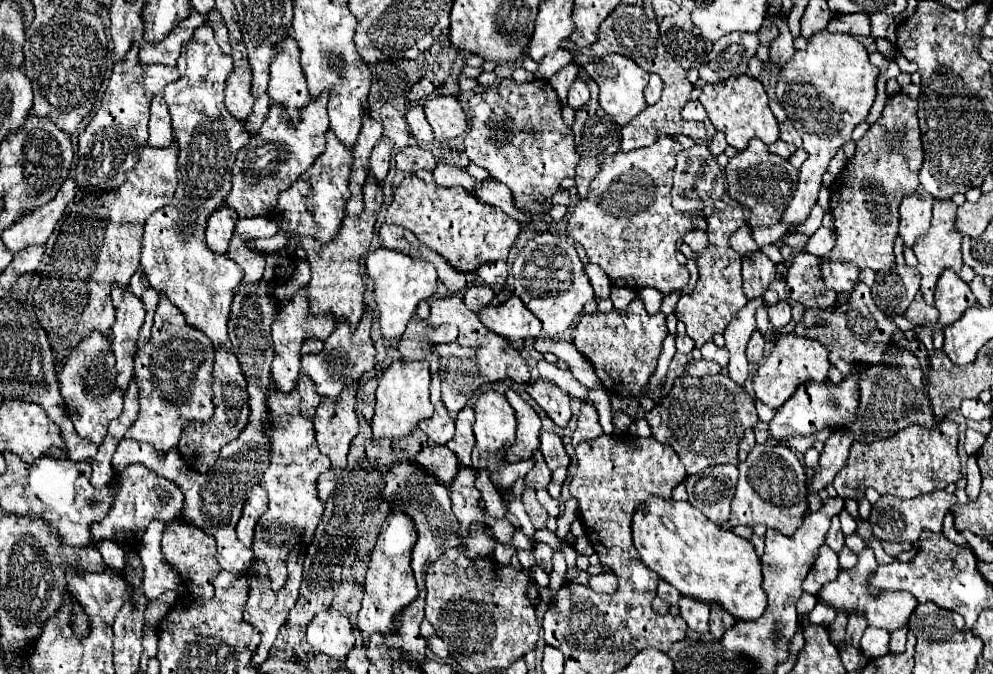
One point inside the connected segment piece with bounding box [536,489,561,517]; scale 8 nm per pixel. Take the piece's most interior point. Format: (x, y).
(551, 505)

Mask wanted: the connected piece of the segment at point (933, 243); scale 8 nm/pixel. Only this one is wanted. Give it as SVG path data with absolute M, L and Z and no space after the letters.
M937 199L933 203L933 217L931 217L931 227L929 231L925 233L925 237L915 243L913 251L915 251L915 257L919 261L917 269L921 273L921 293L925 297L925 301L929 305L933 305L933 291L935 291L935 283L941 275L943 269L953 269L955 273L959 273L959 269L963 267L963 259L961 259L961 239L963 235L959 235L959 231L955 231L955 211L957 211L957 205L947 199Z

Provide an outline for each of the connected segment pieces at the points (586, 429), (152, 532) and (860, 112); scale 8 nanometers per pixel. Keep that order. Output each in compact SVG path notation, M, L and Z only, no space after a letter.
M583 401L581 411L579 411L579 419L577 419L577 429L573 431L575 445L579 445L581 441L587 441L587 439L595 439L599 435L603 435L603 429L599 425L597 409L593 407L593 403Z
M151 521L139 547L139 557L145 567L145 577L143 577L141 587L143 587L143 595L147 595L149 601L157 599L167 589L177 591L181 583L178 572L164 559L161 550L163 529L165 529L165 523Z
M821 31L821 33L813 35L807 43L807 49L797 51L787 61L783 71L779 73L777 99L781 101L787 117L795 125L797 133L803 137L803 149L809 153L807 161L799 169L799 185L797 185L795 197L789 203L789 207L787 207L787 211L783 213L783 219L781 219L783 223L789 223L789 227L787 227L789 235L793 235L807 221L811 209L815 207L817 195L823 187L821 177L827 171L827 165L833 159L833 155L837 153L839 147L843 147L847 141L851 141L851 131L855 129L855 125L865 121L865 117L867 117L867 113L869 113L869 109L875 101L877 77L879 77L879 69L875 65L871 65L867 49L853 35L841 35L841 33L829 33L829 31Z

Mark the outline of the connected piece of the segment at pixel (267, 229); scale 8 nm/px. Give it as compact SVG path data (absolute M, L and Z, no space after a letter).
M255 217L255 219L239 219L235 233L243 237L273 237L277 233L277 225L271 217Z

